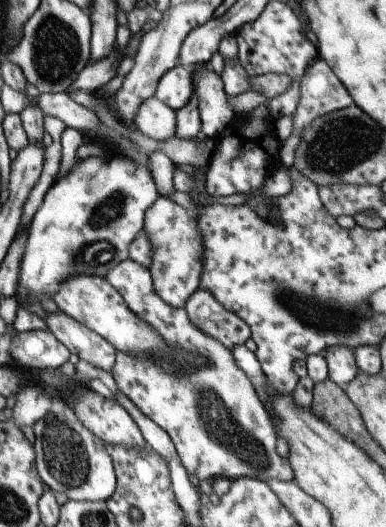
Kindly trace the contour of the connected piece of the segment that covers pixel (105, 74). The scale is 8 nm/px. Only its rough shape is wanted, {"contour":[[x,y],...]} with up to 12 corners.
{"contour":[[117,46],[88,63],[63,92],[90,93],[118,73]]}

